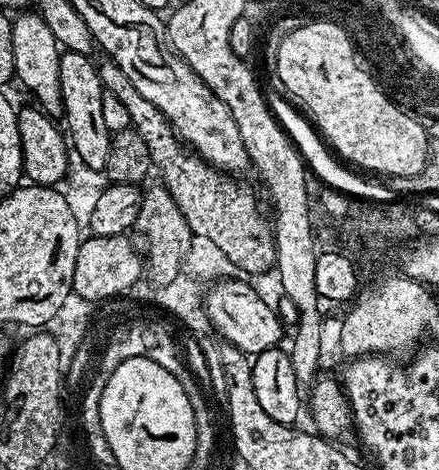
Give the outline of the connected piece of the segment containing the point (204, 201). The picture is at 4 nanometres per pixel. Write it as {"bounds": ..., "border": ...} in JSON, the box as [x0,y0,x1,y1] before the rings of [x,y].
{"bounds":[97,59,275,274],"border":[[[100,59],[97,67],[104,92],[113,94],[113,98],[121,98],[125,110],[129,110],[131,127],[141,134],[141,138],[145,138],[145,146],[149,146],[151,163],[157,169],[157,176],[159,172],[158,179],[177,202],[181,214],[185,214],[192,237],[200,235],[209,238],[240,273],[258,274],[274,269],[275,230],[272,221],[263,217],[254,190],[242,184],[239,181],[242,179],[224,172],[222,168],[215,168],[192,152],[168,124],[165,114],[161,114],[153,102],[137,94],[133,82],[129,82],[125,70],[121,70],[115,60]]]}

